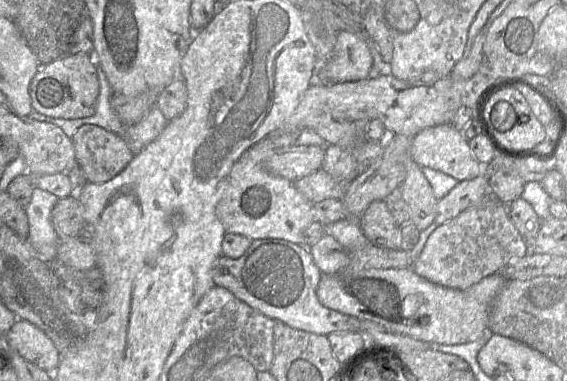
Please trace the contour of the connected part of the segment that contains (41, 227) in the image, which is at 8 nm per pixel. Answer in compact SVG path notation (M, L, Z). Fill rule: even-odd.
M35 187L25 209L29 220L28 241L44 261L57 258L59 238L51 215L58 200L56 195Z

